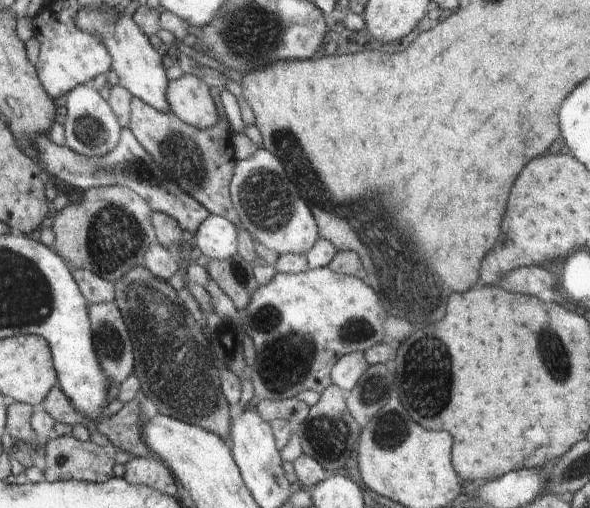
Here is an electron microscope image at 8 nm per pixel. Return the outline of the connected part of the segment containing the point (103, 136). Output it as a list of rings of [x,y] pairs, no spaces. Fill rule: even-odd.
[[[81,85],[69,91],[66,95],[66,121],[64,121],[64,133],[66,146],[72,151],[87,158],[98,158],[110,154],[120,143],[122,127],[118,116],[98,91],[92,89],[92,85]]]

